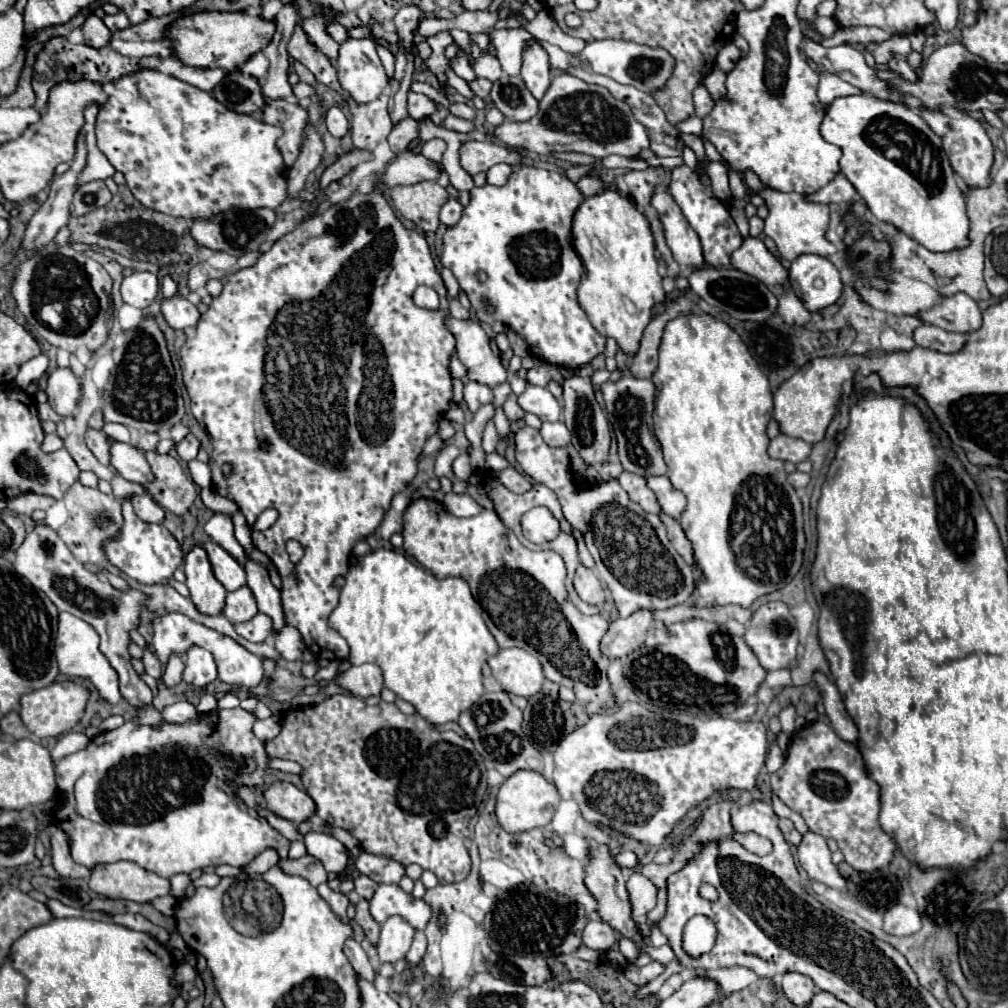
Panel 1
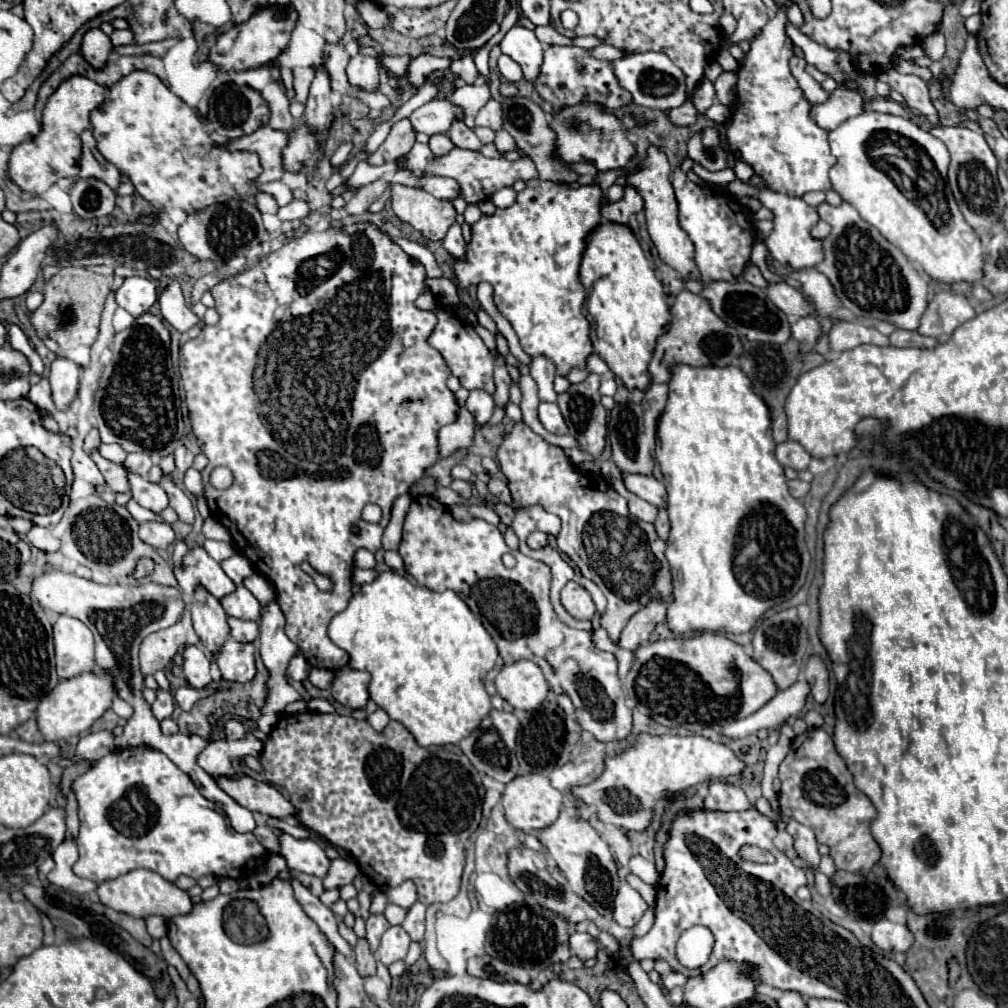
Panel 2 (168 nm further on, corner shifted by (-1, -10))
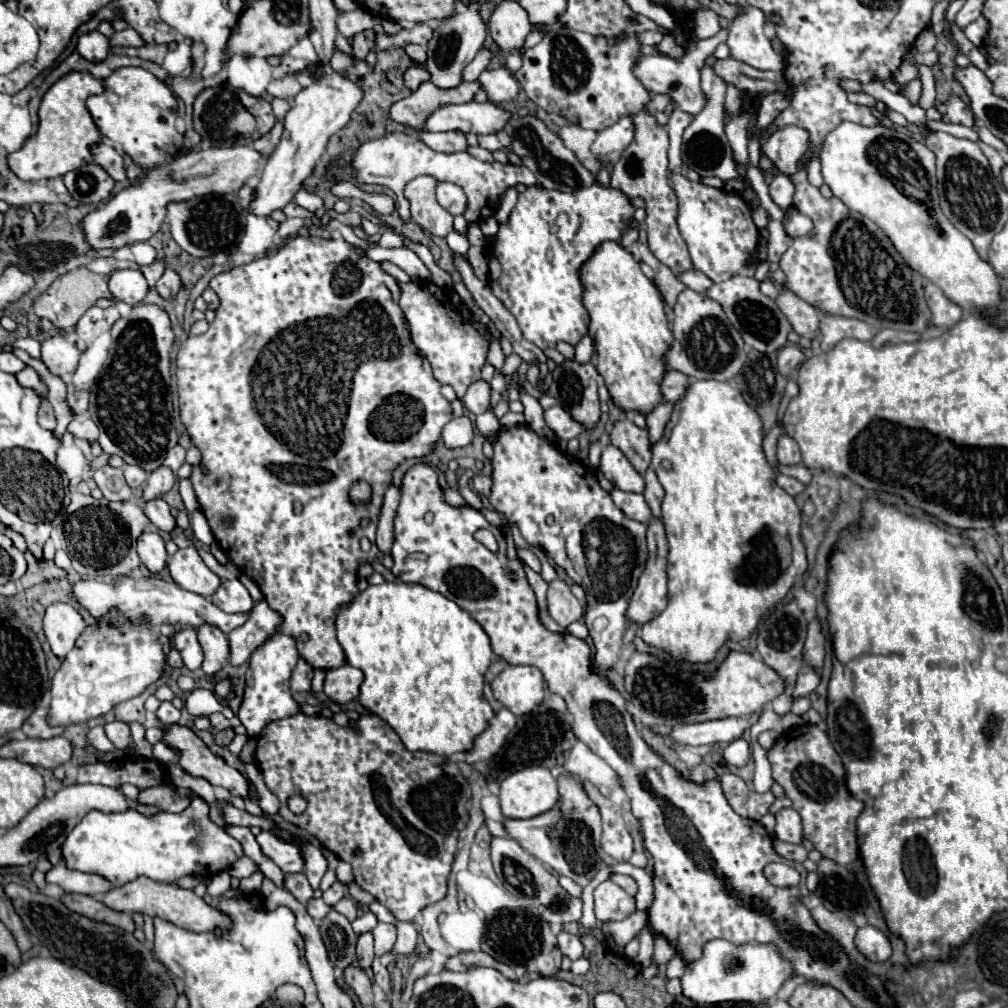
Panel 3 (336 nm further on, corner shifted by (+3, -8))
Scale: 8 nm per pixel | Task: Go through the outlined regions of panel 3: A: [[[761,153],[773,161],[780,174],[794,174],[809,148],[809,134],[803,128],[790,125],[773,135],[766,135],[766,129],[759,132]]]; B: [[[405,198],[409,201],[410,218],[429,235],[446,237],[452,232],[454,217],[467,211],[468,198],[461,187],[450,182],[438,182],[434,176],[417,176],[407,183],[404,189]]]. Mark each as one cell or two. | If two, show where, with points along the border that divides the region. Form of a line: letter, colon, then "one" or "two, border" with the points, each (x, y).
A: one
B: two, border (438, 182), (435, 189), (436, 200), (453, 217)

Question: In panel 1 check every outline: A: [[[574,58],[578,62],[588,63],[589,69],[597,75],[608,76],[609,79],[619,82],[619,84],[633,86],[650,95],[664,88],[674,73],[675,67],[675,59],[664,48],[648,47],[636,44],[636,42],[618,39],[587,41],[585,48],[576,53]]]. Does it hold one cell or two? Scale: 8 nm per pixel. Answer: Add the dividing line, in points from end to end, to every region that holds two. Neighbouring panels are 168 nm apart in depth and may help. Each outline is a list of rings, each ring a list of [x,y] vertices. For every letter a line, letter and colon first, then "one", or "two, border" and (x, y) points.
A: one

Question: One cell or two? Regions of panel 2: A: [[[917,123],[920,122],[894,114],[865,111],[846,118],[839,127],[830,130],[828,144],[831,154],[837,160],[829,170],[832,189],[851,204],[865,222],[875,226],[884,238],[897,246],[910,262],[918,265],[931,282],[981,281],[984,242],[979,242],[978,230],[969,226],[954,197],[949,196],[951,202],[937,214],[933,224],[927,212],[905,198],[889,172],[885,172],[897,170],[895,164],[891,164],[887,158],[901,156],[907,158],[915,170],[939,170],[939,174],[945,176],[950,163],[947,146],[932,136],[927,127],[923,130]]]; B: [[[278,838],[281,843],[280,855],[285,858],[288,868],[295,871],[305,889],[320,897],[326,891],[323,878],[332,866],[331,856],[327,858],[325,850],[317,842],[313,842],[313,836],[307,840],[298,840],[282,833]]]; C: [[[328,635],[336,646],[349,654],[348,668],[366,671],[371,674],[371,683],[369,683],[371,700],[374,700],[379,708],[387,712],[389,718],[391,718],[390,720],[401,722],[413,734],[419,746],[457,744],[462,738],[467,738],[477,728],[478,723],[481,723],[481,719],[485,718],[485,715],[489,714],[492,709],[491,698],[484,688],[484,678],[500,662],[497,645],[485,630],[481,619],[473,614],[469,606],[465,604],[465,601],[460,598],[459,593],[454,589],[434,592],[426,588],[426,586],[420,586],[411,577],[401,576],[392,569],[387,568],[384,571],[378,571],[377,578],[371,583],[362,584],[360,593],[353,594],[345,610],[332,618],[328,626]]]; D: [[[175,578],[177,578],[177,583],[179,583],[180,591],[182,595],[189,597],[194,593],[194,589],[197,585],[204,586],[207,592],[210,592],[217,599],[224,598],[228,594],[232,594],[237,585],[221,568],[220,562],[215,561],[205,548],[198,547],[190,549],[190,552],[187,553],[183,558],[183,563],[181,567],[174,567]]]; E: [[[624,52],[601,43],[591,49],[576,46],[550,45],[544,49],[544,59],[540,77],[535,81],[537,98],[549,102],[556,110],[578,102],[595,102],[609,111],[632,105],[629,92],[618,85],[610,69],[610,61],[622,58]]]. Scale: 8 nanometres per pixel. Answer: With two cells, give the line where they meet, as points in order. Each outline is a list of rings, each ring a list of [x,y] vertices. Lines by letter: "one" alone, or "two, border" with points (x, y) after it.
A: one
B: two, border (297, 874), (303, 871), (322, 879)
C: one
D: one
E: two, border (589, 49), (588, 52), (594, 57), (609, 61)

